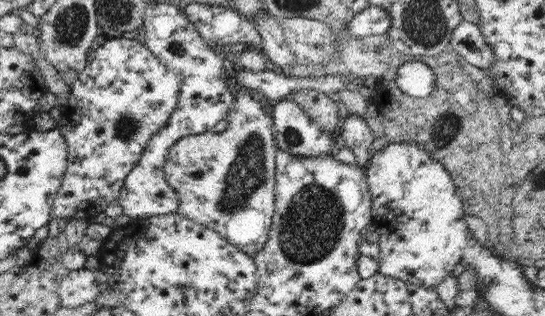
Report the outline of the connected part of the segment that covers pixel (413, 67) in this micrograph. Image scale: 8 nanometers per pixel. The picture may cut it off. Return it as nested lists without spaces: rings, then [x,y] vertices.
[[[411,60],[398,68],[396,83],[405,94],[425,98],[434,89],[435,75],[426,64]]]

